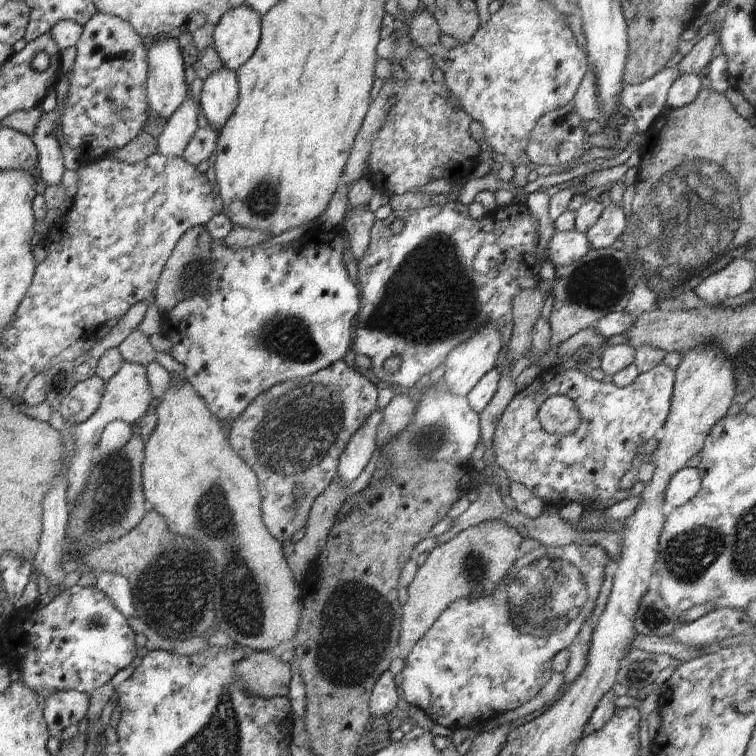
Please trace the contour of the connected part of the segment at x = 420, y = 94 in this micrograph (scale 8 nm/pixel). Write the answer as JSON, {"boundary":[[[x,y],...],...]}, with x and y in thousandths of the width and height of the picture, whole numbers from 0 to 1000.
{"boundary":[[[553,62],[529,82],[540,104],[528,108],[515,152],[491,190],[488,238],[497,254],[530,258],[587,235],[604,245],[632,220],[636,196],[622,179],[623,156],[594,135],[595,122],[573,104],[577,83],[565,66]]]}

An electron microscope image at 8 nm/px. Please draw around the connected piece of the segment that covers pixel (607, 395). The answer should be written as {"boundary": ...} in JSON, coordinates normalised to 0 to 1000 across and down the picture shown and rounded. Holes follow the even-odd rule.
{"boundary":[[[878,480],[862,485],[862,489],[845,493],[841,503],[827,512],[782,501],[761,487],[720,489],[700,512],[683,520],[657,558],[651,578],[657,620],[667,619],[672,636],[690,639],[704,649],[704,653],[735,672],[742,673],[754,664],[765,664],[774,671],[791,663],[792,671],[802,675],[811,667],[823,664],[812,661],[812,656],[821,646],[819,635],[836,619],[835,611],[841,595],[860,579],[872,577],[874,566],[880,562],[886,545],[892,509],[893,489]],[[733,522],[746,522],[759,532],[766,545],[766,562],[758,573],[726,573],[713,560],[710,548],[717,533]]]}

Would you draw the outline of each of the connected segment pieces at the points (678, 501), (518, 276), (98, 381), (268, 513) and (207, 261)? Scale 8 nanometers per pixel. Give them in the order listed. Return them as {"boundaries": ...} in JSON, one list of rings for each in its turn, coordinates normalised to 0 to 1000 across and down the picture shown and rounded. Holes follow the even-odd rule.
{"boundaries":[[[[921,618],[901,619],[882,640],[878,659],[889,672],[897,672],[913,664],[927,644],[927,632]]],[[[595,263],[553,278],[519,279],[513,288],[497,290],[489,303],[489,323],[472,344],[478,403],[468,425],[468,466],[489,472],[488,488],[505,505],[532,515],[546,512],[561,495],[582,484],[599,460],[622,448],[627,438],[646,427],[657,431],[665,458],[669,456],[679,440],[679,394],[688,382],[714,373],[713,357],[720,340],[710,333],[708,321],[712,303],[713,298],[694,270],[657,274],[638,291],[627,291],[619,271]],[[525,288],[536,294],[534,304],[526,311],[516,306],[516,298]],[[651,321],[659,324],[664,341],[656,357],[635,362],[627,357],[626,344],[636,325]],[[516,471],[532,475],[528,489],[521,495],[511,495],[507,487],[508,478]]],[[[127,495],[101,507],[79,533],[79,548],[95,562],[110,560],[130,542],[138,517],[139,505]]],[[[452,476],[437,484],[430,484],[427,488],[419,489],[415,495],[381,501],[380,504],[358,511],[353,517],[344,520],[337,529],[323,541],[321,548],[311,553],[310,558],[300,565],[300,578],[303,579],[307,595],[339,626],[341,648],[347,660],[348,689],[352,698],[357,702],[357,706],[365,712],[365,714],[373,718],[376,714],[386,712],[397,698],[402,698],[402,696],[406,694],[409,677],[415,660],[422,653],[426,653],[426,651],[434,646],[439,634],[446,630],[448,603],[452,601],[455,593],[458,593],[463,578],[480,562],[484,552],[500,540],[497,536],[500,517],[501,513],[499,513],[492,504],[475,492],[471,492],[471,489],[466,488],[466,484],[460,484],[460,481]],[[394,640],[401,644],[401,652],[392,653],[392,651],[389,651],[389,646],[392,646]]],[[[258,299],[250,302],[234,317],[230,331],[225,341],[220,345],[214,356],[208,380],[205,381],[205,401],[212,414],[221,414],[231,406],[241,396],[247,396],[257,389],[269,388],[279,369],[274,368],[274,362],[279,354],[279,320],[280,315],[271,299]]]]}

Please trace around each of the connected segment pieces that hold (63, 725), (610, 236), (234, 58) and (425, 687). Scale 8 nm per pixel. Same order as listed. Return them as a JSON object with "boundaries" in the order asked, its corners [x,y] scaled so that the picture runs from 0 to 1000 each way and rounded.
{"boundaries":[[[[93,911],[77,914],[60,923],[57,948],[65,974],[82,984],[103,972],[103,955],[115,947],[119,934],[116,917]]],[[[800,265],[800,276],[796,279],[788,296],[774,307],[783,329],[808,327],[817,316],[823,316],[829,304],[829,291],[823,272]]],[[[325,4],[315,7],[311,12],[304,12],[282,37],[282,63],[284,63],[288,74],[294,78],[295,87],[312,95],[341,63],[345,52],[345,21],[332,12]]],[[[759,718],[742,724],[714,721],[713,725],[683,739],[677,747],[675,759],[664,766],[647,787],[611,790],[599,794],[577,819],[569,833],[545,856],[542,865],[536,870],[536,881],[530,889],[533,897],[532,921],[534,926],[542,933],[561,939],[575,958],[585,958],[585,960],[595,963],[599,968],[615,963],[630,963],[657,948],[660,944],[683,939],[685,935],[701,929],[731,893],[731,884],[729,881],[733,868],[741,861],[749,860],[759,849],[761,841],[767,836],[769,828],[779,820],[787,803],[791,784],[794,783],[794,775],[799,770],[799,751],[804,737],[803,729],[794,721],[763,721]]]]}

